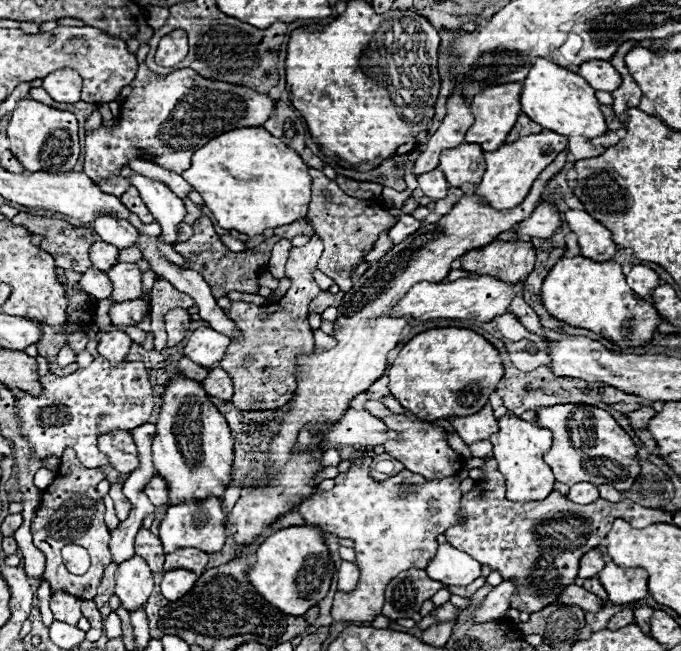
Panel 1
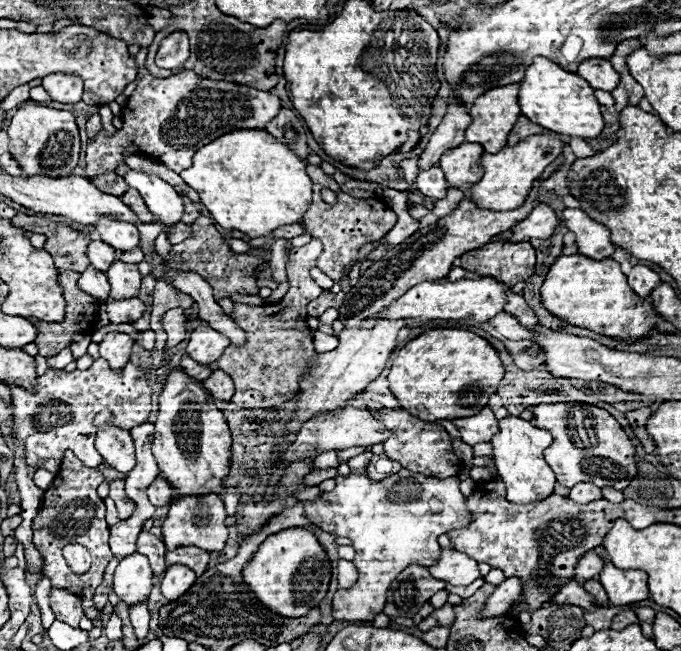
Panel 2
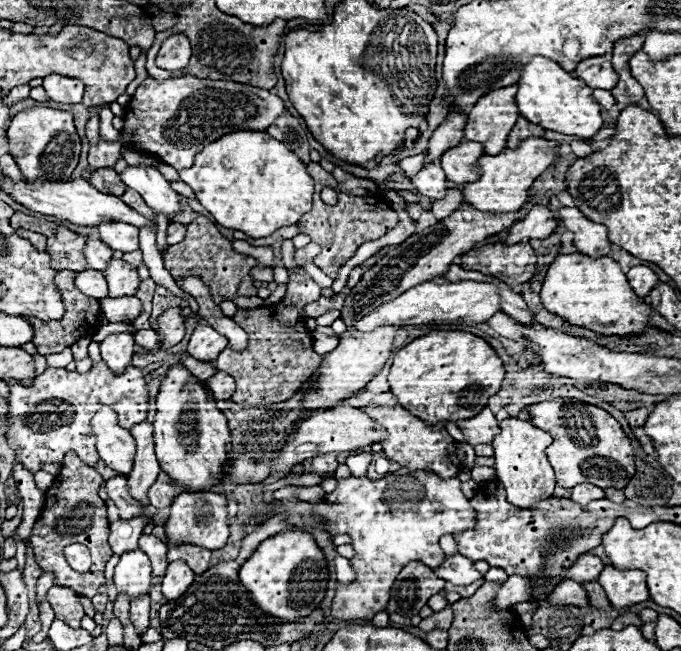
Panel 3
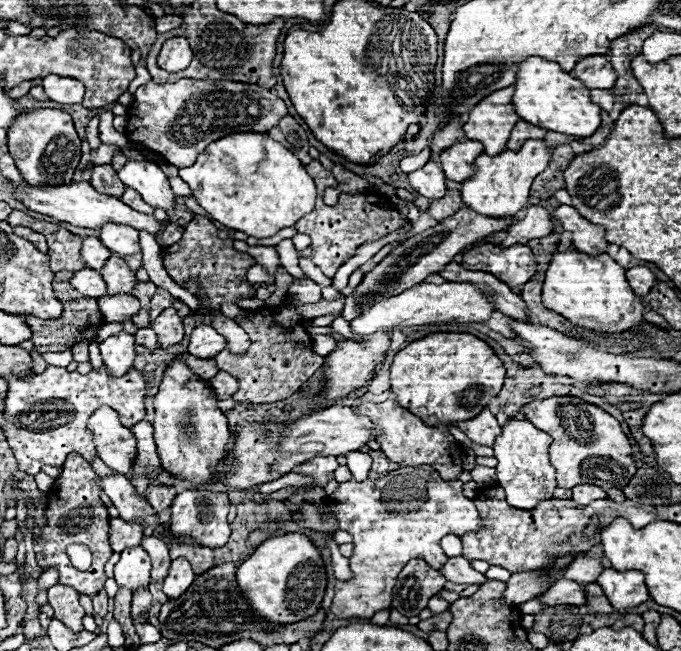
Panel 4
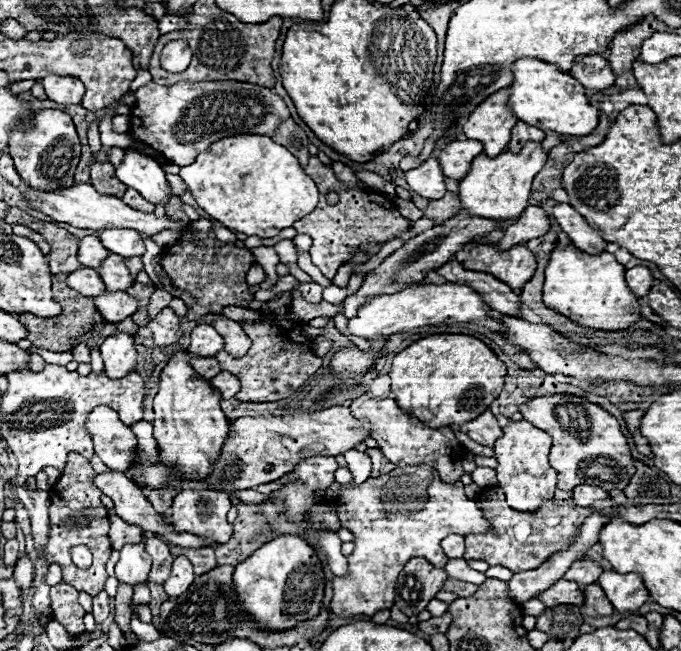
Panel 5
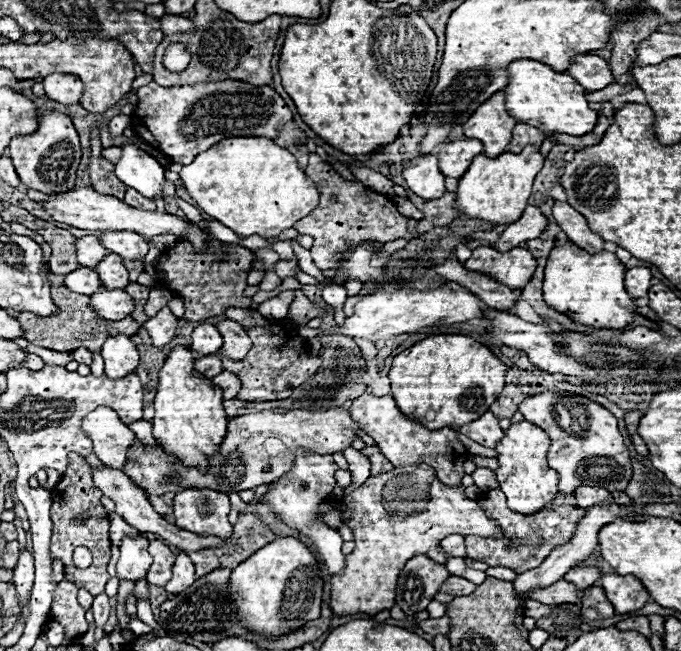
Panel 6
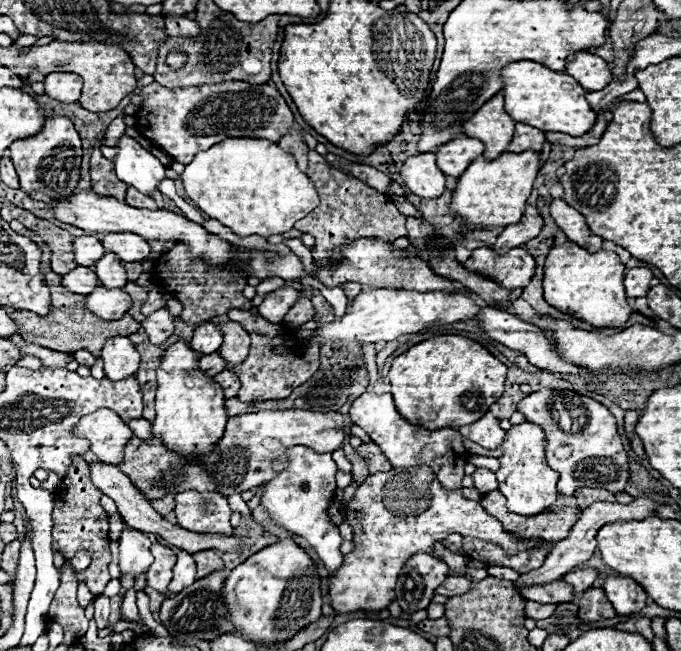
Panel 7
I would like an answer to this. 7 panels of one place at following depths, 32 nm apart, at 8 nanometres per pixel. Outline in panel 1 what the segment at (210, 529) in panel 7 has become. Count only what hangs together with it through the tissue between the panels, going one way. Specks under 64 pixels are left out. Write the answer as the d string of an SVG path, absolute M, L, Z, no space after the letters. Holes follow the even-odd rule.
M206 498L206 500L190 500L180 502L168 508L162 524L160 524L160 538L166 552L174 552L178 548L198 548L208 554L222 550L228 530L224 526L226 514L222 512L222 500L220 498Z

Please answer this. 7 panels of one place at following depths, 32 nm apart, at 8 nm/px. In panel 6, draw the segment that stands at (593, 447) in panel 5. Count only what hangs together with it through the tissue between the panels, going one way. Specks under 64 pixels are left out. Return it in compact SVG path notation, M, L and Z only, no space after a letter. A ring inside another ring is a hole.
M542 392L518 404L524 418L550 436L548 464L560 474L558 490L572 494L578 486L598 486L610 492L624 490L632 476L632 464L616 418L598 402L572 392Z

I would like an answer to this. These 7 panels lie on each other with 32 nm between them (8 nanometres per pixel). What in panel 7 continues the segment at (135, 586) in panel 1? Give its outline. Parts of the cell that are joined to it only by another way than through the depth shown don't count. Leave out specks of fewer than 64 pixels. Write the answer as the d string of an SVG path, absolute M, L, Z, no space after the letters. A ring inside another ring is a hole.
M126 526L120 532L120 572L134 578L144 574L152 562L150 546L152 542L148 540L146 532Z

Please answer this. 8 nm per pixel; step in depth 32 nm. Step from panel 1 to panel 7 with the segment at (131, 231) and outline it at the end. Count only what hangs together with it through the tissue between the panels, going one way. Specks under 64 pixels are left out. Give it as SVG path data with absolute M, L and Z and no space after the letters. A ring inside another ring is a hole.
M122 232L122 234L106 234L102 240L106 252L116 254L122 262L142 262L150 254L150 246L138 234Z

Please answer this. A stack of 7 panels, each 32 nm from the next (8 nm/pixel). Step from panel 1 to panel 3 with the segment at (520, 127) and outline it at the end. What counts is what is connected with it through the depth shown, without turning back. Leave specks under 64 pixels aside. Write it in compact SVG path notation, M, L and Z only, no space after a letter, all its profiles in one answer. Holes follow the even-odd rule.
M518 118L516 126L512 128L512 132L510 132L510 136L508 136L508 148L516 148L522 140L526 140L526 138L530 138L530 136L540 138L540 136L544 136L544 132L546 132L546 130L542 130L540 126L534 126L534 124L526 122L524 118Z

